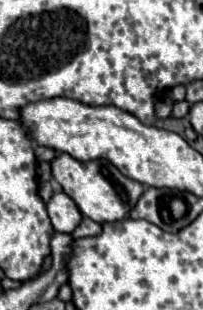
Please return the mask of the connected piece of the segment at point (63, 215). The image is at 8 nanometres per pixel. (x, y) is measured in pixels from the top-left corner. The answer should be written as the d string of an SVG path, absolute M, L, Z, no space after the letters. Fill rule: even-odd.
M55 192L53 194L53 198L47 204L47 212L49 212L53 228L57 232L65 232L65 234L71 234L83 218L77 204L65 192Z

